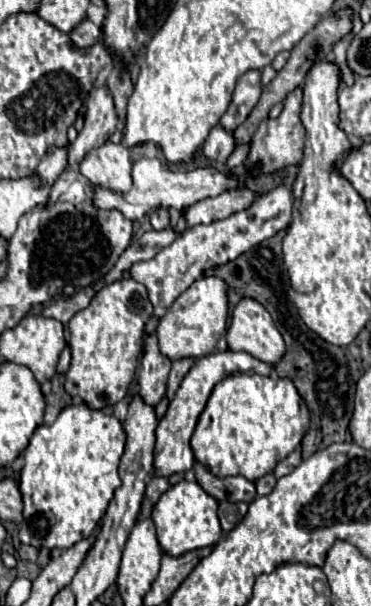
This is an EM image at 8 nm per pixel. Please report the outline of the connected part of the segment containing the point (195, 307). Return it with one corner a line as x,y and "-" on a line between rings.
202,277
198,279
188,291
184,291
172,307
166,311
166,315
160,319
160,325
156,329
158,347
162,355
168,359
200,359
214,351
218,345
218,339
226,331
226,317
228,317
228,299
226,299
226,283
218,277

